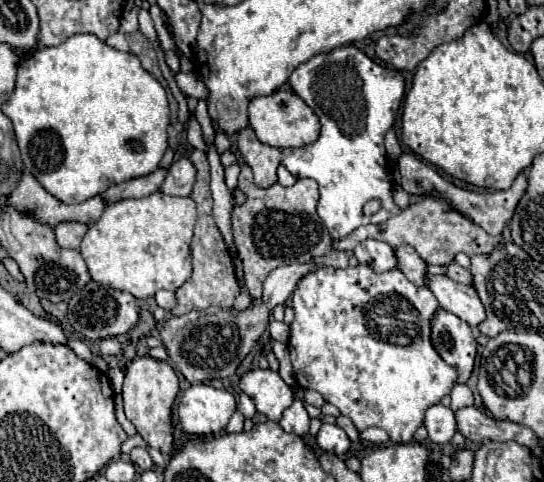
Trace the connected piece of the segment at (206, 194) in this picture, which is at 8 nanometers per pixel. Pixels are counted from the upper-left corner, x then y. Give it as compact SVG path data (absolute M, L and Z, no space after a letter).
M190 158L192 164L196 166L196 184L192 190L192 200L198 206L198 222L194 228L194 238L192 238L192 276L188 282L184 282L176 290L178 304L172 310L174 316L182 316L192 310L204 310L208 306L220 306L220 308L232 308L234 298L240 294L240 286L234 274L234 264L232 256L228 254L228 248L224 244L224 238L214 222L212 216L212 196L210 196L210 166L208 158Z

